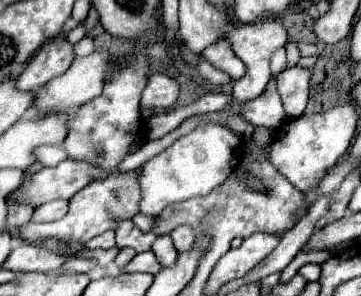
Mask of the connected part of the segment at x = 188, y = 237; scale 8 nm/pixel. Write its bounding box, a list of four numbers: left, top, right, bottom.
[171,225,195,253]

